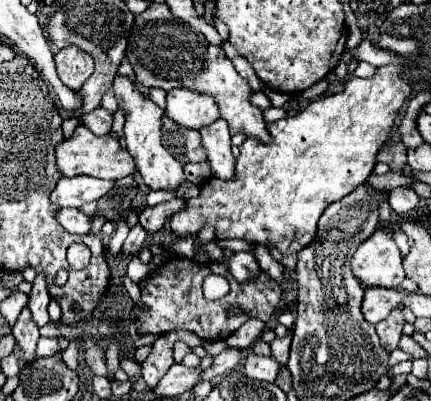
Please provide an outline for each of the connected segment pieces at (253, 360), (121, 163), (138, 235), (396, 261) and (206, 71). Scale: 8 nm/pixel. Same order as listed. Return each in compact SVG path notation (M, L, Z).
M248 353L244 357L244 369L246 369L246 375L252 379L274 383L280 369L284 369L284 365L276 363L274 357L258 357L254 353Z
M78 125L74 135L70 139L64 139L56 147L56 159L58 159L58 169L64 177L90 175L90 177L98 177L98 179L120 179L120 177L136 175L134 157L130 157L130 153L120 147L120 141L116 137L112 137L112 135L96 137L84 125Z
M136 223L136 225L130 229L130 233L128 233L126 241L124 241L122 253L124 253L124 255L136 255L136 253L140 251L140 247L144 245L146 235L148 235L148 233L144 231L144 227L142 227L140 223Z
M376 229L372 237L354 251L350 269L364 287L396 289L404 279L400 249L382 229Z
M152 3L144 13L136 15L132 33L128 37L126 57L134 67L136 79L144 87L160 87L164 91L170 91L172 87L186 87L208 93L218 101L222 119L228 121L232 135L244 133L264 143L270 141L262 111L250 103L252 87L236 73L232 61L224 55L224 49L212 47L202 33L194 31L192 27L184 27L182 21L176 21L166 5Z

